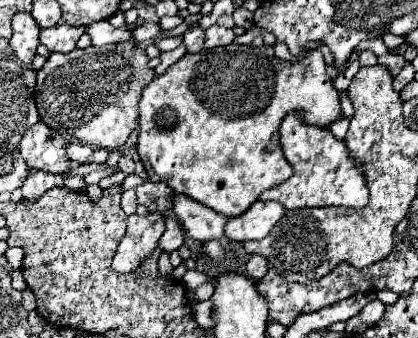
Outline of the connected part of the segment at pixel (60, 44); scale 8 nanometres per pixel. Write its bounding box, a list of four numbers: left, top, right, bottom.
[40,23,88,53]

